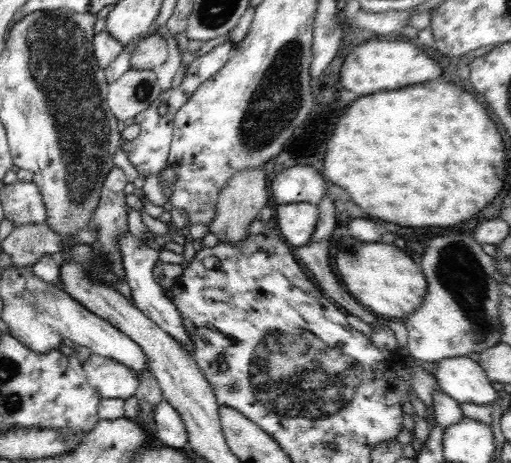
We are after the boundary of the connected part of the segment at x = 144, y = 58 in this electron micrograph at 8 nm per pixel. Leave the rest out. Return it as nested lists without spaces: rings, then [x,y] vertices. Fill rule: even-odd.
[[[154,33],[153,35],[144,36],[138,41],[136,48],[130,54],[128,60],[128,69],[130,70],[155,70],[158,68],[168,56],[168,48],[166,41]]]

